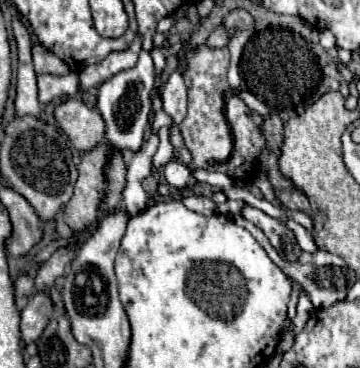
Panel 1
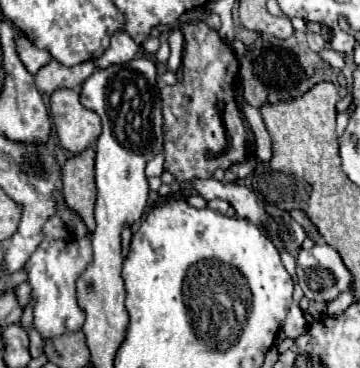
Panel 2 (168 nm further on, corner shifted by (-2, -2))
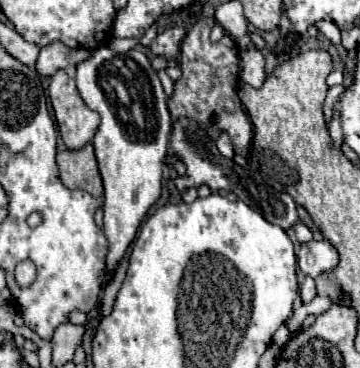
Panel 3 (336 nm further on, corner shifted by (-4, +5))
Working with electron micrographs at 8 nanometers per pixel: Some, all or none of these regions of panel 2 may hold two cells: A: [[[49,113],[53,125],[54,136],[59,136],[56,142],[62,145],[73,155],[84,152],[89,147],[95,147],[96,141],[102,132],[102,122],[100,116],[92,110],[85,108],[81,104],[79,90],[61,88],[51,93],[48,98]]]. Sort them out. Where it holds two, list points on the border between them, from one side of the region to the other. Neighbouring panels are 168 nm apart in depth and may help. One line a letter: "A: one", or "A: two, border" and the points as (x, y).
A: one

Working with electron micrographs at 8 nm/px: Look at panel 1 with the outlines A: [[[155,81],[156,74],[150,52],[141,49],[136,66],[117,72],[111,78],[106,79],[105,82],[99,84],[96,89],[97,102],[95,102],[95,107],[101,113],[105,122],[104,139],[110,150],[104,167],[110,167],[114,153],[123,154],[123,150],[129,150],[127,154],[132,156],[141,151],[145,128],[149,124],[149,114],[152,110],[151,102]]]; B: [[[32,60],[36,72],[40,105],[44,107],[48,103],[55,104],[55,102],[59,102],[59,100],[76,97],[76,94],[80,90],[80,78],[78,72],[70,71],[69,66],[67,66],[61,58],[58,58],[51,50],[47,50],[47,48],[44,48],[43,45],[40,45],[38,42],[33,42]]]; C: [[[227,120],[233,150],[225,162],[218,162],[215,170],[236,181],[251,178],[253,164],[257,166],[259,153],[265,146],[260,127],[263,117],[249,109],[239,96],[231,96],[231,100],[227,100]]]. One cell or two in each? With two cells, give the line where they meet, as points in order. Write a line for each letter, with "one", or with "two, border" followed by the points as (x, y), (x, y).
A: one
B: two, border (69, 71), (62, 74), (38, 73), (36, 75)
C: one

